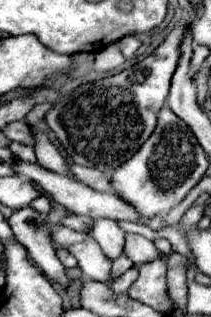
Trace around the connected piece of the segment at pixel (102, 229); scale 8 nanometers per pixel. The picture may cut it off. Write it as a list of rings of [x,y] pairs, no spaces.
[[[109,218],[95,220],[91,236],[99,242],[99,246],[103,248],[103,252],[107,254],[109,260],[115,260],[119,256],[119,252],[123,252],[125,230],[115,220],[109,220]]]

